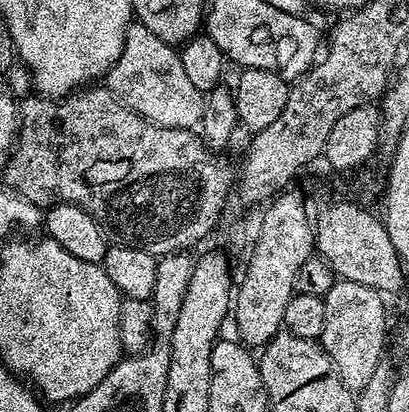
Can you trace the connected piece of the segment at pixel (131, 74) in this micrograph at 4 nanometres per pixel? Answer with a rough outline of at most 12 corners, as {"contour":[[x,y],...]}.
{"contour":[[138,20],[105,86],[158,126],[203,115],[179,50]]}

